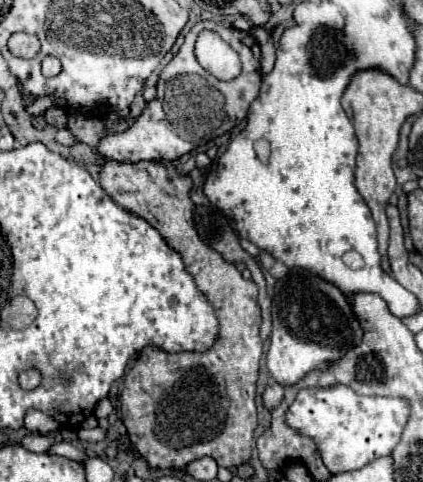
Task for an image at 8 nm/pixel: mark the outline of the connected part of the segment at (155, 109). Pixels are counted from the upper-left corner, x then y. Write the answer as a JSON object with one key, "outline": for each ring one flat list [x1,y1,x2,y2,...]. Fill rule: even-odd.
{"outline":[[199,21,185,35,185,43,181,45,179,53,162,70,157,83,157,97,147,103,143,113,135,119,135,123,129,129,125,129,123,133,103,137,97,145,97,153,103,155,105,159,113,159,119,163,137,163,137,161,167,163,167,161,175,161,175,159,183,157,185,153,193,151,193,147,197,149,197,145,203,145,223,133,231,131,247,115,249,105,259,95,259,85,261,85,259,61,261,61,259,45,249,33,237,31,233,27,225,29,225,27,217,25,215,21],[203,29,217,31,217,35,221,35,221,39,225,39,239,53,241,75,237,75,237,79,231,79,229,83,213,79,213,75,209,75,197,63,197,59,193,59,193,43],[181,74,189,75,185,75,185,79,181,79],[161,83,165,83,165,85,161,87]]}

